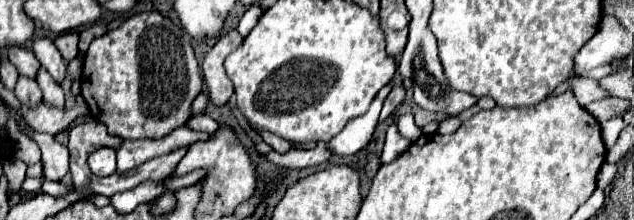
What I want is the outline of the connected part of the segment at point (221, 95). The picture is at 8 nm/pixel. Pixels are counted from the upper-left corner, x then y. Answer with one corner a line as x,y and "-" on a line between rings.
231,30
219,36
217,44
205,54
201,68
203,68
205,84
209,88
209,98
215,106
225,106
233,94
233,84
225,74
223,62
229,56
229,52
233,52
239,46
239,42
243,42
243,36
237,30

